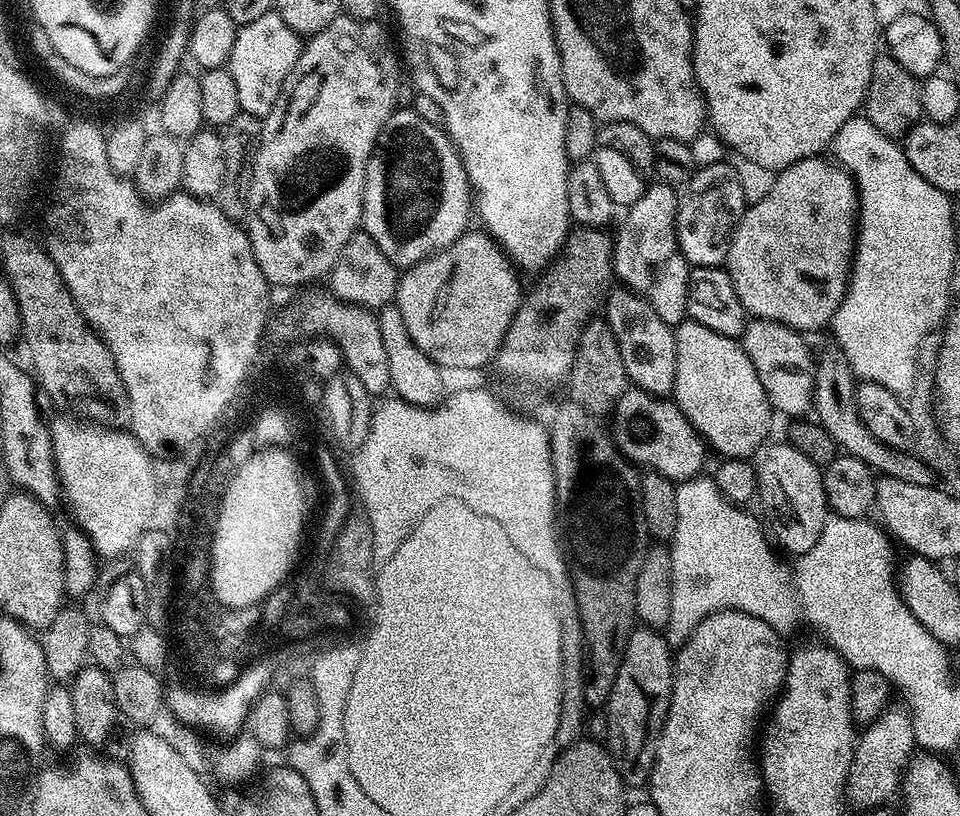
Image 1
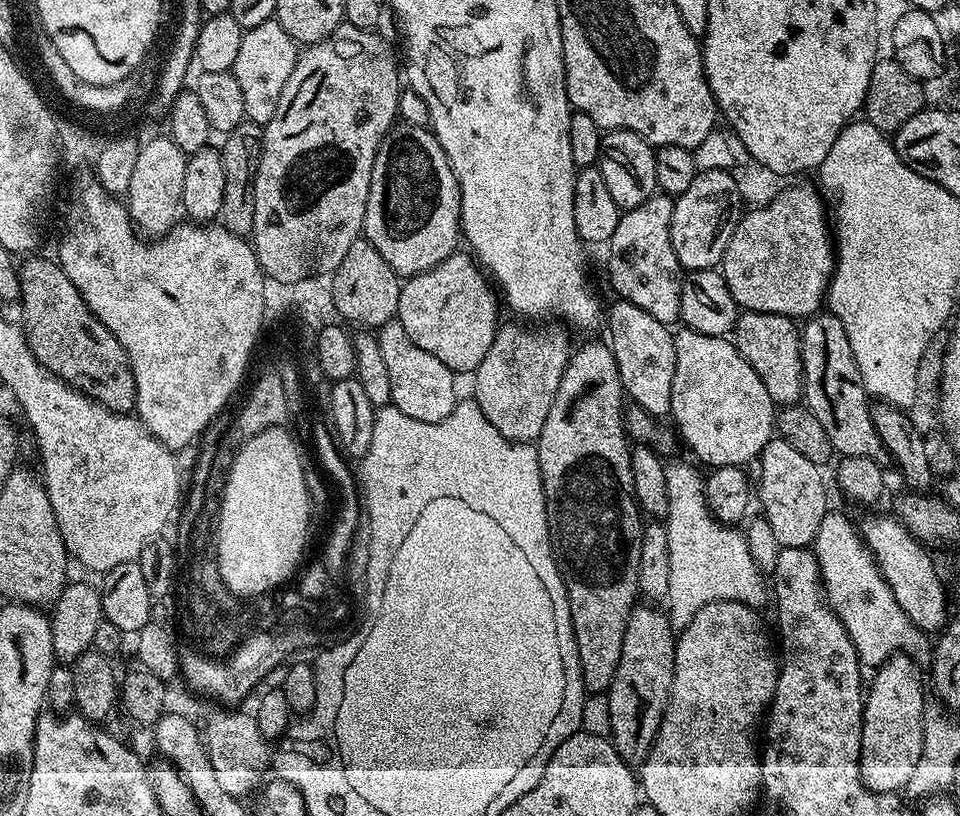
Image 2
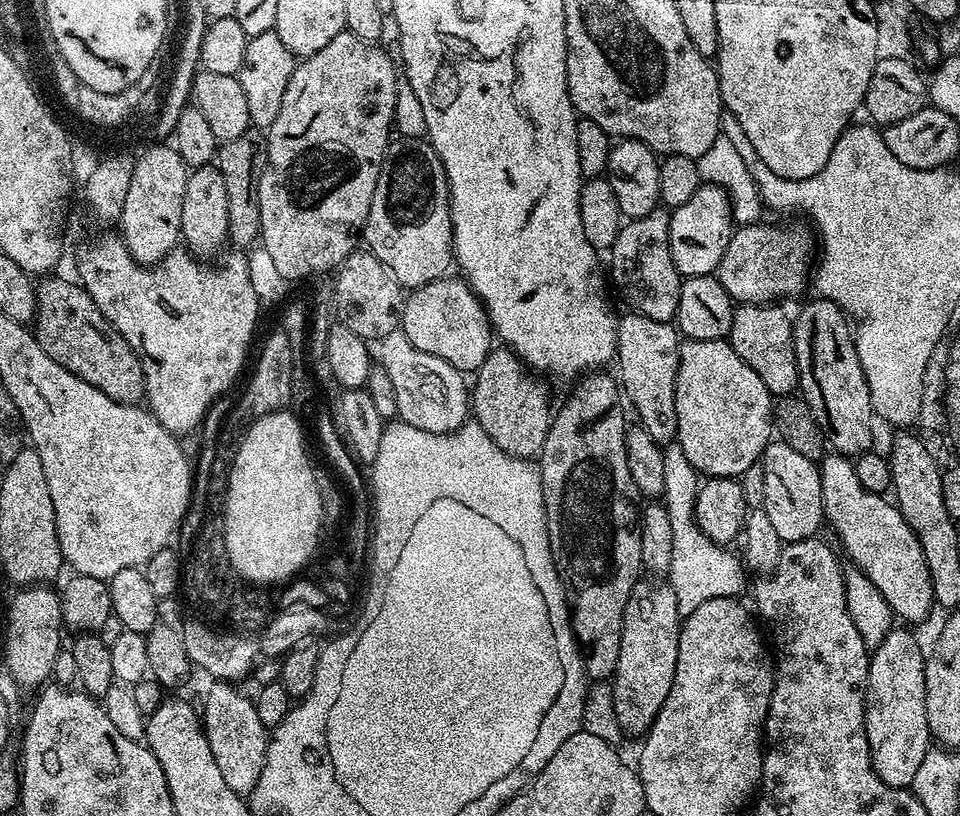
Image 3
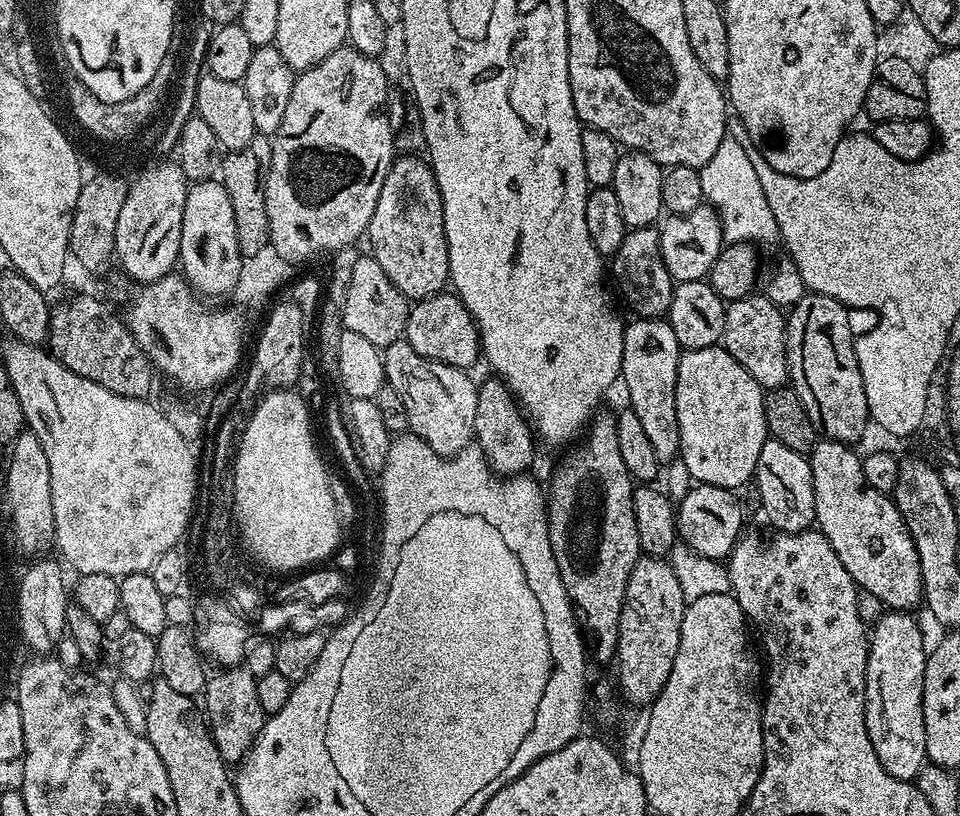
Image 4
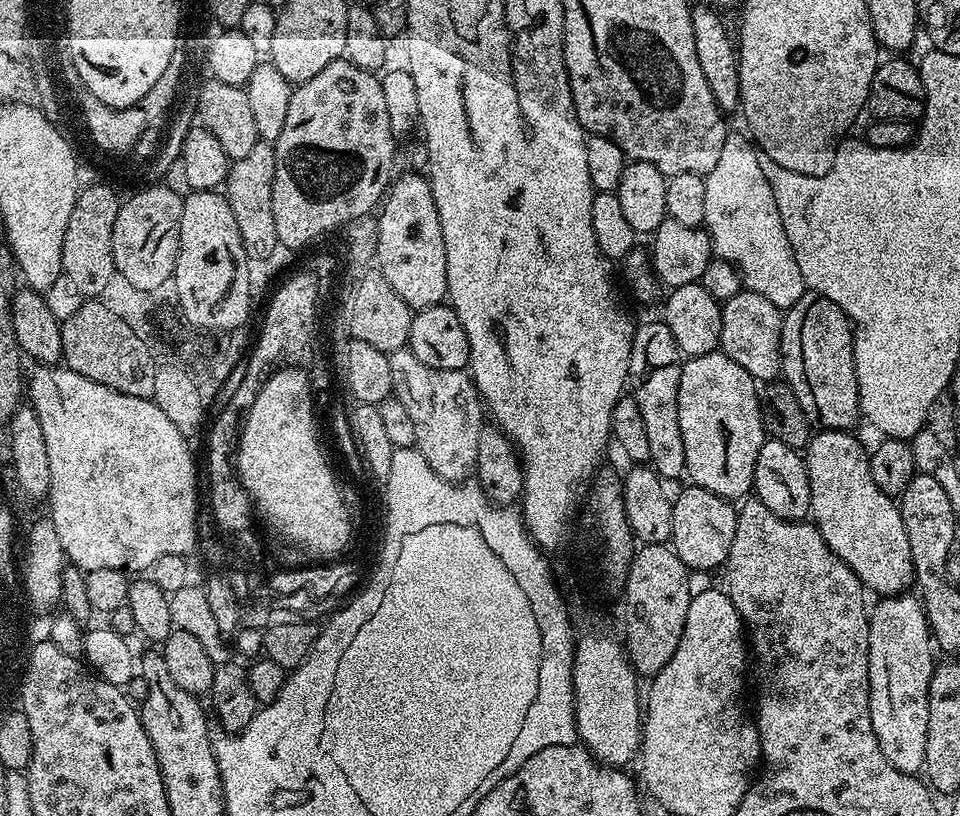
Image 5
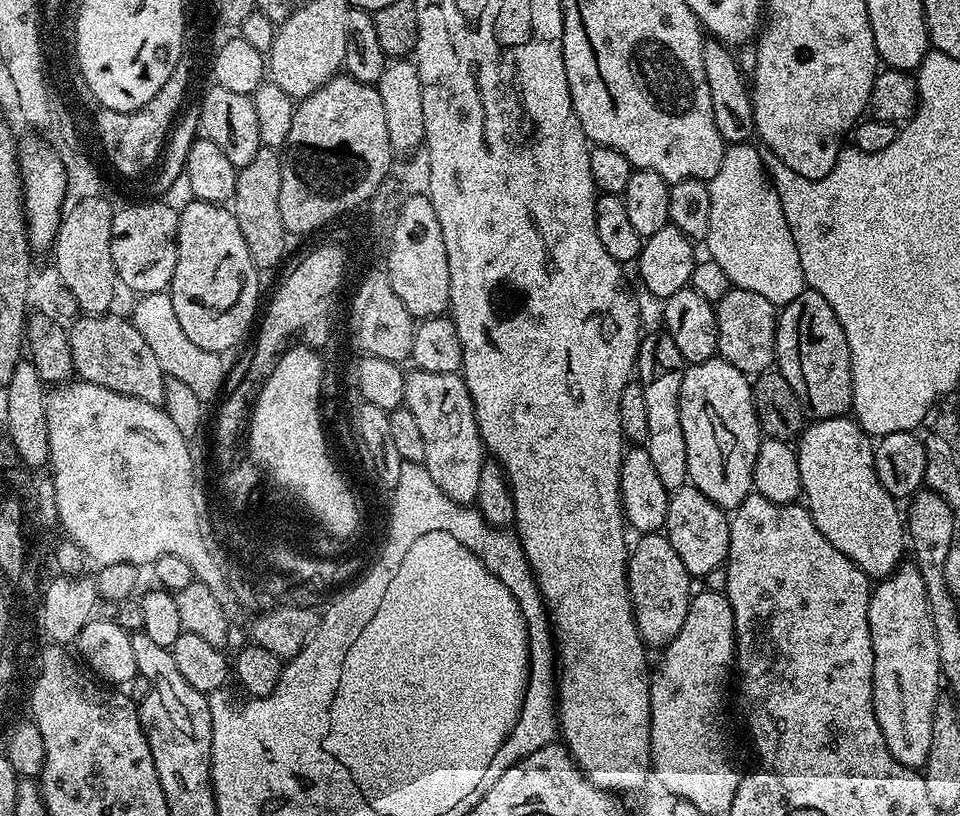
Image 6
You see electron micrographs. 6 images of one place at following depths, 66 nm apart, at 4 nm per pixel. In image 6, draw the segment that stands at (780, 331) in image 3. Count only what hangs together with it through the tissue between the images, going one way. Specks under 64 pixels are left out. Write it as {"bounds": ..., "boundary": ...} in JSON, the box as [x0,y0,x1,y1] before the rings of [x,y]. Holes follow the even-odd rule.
{"bounds":[714,287,778,378],"boundary":[[[729,287],[726,295],[714,305],[718,322],[719,359],[730,362],[730,366],[738,366],[744,375],[755,378],[762,372],[769,371],[776,362],[776,317],[778,308],[754,294],[751,290]]]}

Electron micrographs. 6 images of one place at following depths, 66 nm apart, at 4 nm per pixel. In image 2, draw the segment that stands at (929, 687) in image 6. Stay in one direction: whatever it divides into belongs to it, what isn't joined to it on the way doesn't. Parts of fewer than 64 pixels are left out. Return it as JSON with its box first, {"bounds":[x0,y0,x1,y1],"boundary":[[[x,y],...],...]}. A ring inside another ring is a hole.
{"bounds":[860,654,924,792],"boundary":[[[897,654],[875,669],[876,677],[867,685],[860,747],[860,777],[871,792],[907,789],[914,770],[924,757],[924,688],[913,657]]]}

